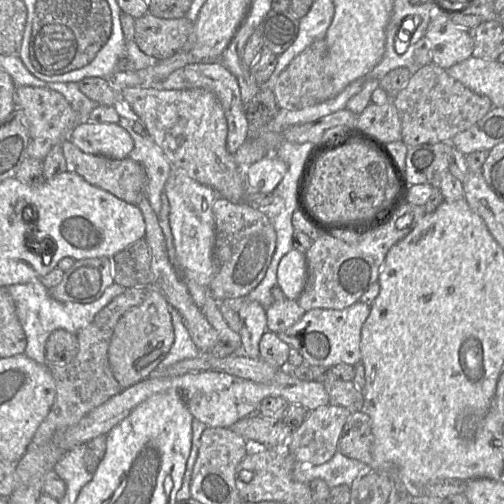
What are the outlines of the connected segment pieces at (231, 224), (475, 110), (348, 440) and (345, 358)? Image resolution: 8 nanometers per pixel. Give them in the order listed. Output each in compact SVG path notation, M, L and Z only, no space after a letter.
M218 197L213 204L215 244L214 275L208 286L218 301L242 300L264 278L276 248L277 235L264 210L252 208L245 202L232 203Z
M432 62L424 66L416 66L412 71L408 84L392 100L401 121L401 140L408 147L451 141L456 134L477 123L493 107L490 98L473 92L461 82L451 77L446 69Z
M363 410L348 417L338 442L338 450L346 457L371 465L373 434L371 420Z
M360 301L342 310L314 308L306 311L290 328L276 334L280 340L298 350L308 366L355 366L361 363L361 329L369 314L370 306Z

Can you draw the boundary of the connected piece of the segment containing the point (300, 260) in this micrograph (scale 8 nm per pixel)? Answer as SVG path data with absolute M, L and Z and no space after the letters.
M296 249L286 253L277 269L277 285L286 299L297 300L304 290L307 278L305 255Z

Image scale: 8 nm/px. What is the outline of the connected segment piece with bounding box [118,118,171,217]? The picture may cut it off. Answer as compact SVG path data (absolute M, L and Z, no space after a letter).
M120 118L118 125L124 128L132 137L134 147L128 158L140 163L146 172L145 196L155 214L161 210L161 194L169 177L171 164L162 149L149 136L142 136L133 130L133 123L126 118Z

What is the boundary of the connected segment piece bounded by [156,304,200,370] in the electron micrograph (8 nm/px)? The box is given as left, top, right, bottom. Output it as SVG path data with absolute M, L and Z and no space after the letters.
M170 304L169 311L171 313L174 330L174 342L165 358L156 368L157 370L162 370L181 360L195 358L200 355L200 351L191 339L179 312Z

